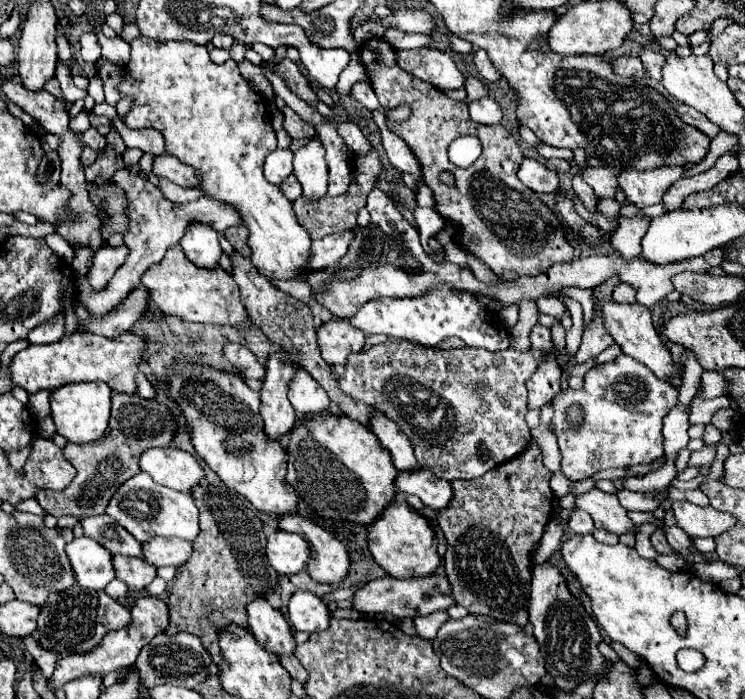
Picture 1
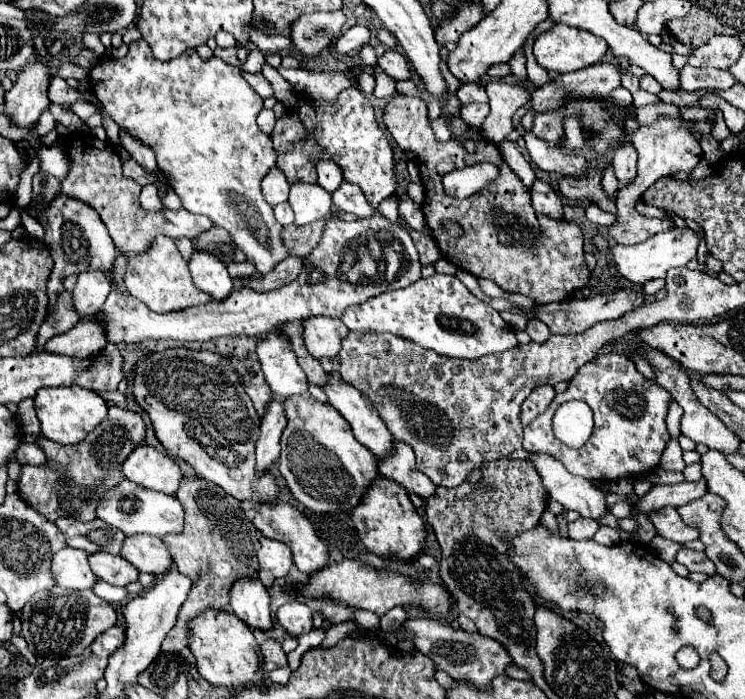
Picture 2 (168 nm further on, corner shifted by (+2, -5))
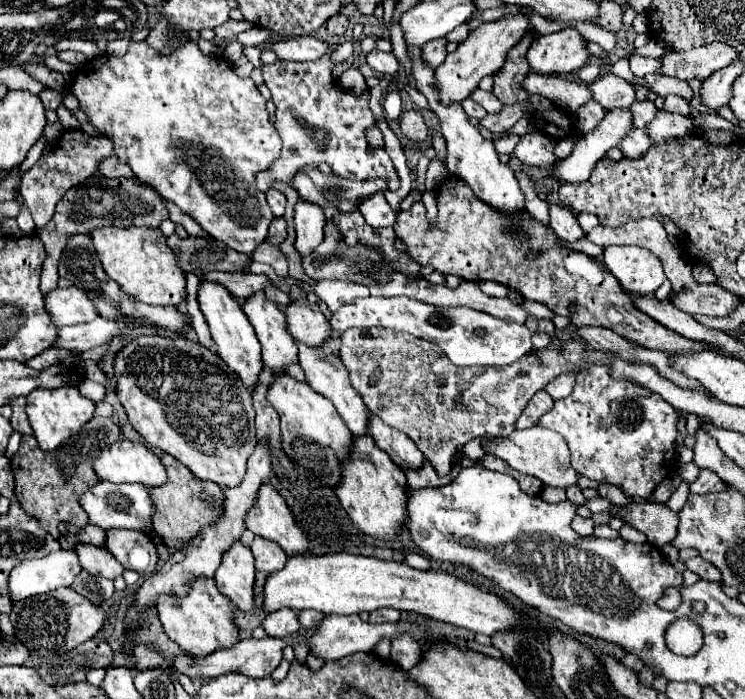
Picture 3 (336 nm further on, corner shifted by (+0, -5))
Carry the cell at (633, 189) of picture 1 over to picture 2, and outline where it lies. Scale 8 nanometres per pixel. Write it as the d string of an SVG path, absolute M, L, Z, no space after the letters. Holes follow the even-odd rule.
M622 145L622 149L616 149L612 165L620 185L630 185L636 179L636 157L638 155L632 145Z

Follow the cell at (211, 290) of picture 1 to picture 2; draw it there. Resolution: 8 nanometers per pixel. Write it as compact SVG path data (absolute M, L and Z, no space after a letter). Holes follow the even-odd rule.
M158 237L158 241L154 241L152 249L144 255L138 255L138 257L128 255L128 269L124 275L124 283L126 283L128 291L154 313L182 311L182 309L206 305L212 301L212 297L208 293L196 289L196 285L190 277L186 259L180 255L174 241L168 237Z

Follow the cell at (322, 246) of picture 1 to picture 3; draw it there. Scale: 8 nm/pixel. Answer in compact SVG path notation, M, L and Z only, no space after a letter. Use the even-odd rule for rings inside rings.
M206 273L200 277L200 281L210 281L210 283L220 283L224 285L236 299L246 299L252 293L264 289L268 285L266 275L256 275L256 273Z

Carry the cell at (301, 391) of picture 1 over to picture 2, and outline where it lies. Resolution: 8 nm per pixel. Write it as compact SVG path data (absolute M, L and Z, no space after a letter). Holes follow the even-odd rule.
M276 331L268 335L268 339L258 343L258 361L262 363L262 371L266 375L266 383L270 385L276 397L294 397L308 393L308 379L296 357L290 349L290 343Z

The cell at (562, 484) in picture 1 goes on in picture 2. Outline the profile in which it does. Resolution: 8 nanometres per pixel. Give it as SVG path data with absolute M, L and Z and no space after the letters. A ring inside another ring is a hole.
M532 453L530 461L538 469L550 499L558 501L564 509L574 509L582 517L590 517L594 521L600 521L608 513L606 493L596 489L584 477L574 477L566 473L560 461L544 453Z

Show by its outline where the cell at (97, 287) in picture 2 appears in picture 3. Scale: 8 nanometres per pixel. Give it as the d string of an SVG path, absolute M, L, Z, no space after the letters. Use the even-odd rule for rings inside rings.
M78 287L68 289L52 289L44 297L44 309L50 315L54 327L66 327L66 325L78 325L88 323L98 317L96 307L88 299L88 295Z

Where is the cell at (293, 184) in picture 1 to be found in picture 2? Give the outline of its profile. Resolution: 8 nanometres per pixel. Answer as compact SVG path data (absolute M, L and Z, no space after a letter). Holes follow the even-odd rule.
M288 201L286 203L278 203L276 207L274 207L274 213L276 213L276 219L278 219L278 223L280 225L290 225L290 223L294 223L294 211L292 211L292 207L288 205Z

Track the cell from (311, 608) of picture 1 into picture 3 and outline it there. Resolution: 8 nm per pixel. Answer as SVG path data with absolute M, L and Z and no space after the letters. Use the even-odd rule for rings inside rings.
M280 609L276 613L270 613L264 619L262 627L268 637L290 637L300 629L300 623L296 621L296 611Z

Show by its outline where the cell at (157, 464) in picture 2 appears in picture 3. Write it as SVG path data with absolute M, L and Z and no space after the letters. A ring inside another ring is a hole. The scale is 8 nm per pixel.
M128 439L116 441L114 445L102 449L92 463L92 469L100 481L110 483L140 483L146 487L156 487L166 481L160 459L142 443Z

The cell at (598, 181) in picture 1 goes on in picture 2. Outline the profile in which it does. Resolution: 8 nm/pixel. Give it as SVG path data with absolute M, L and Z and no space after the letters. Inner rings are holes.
M530 131L524 133L524 141L532 161L544 169L554 171L564 177L582 177L586 173L586 159L582 155L570 155L564 149L554 149L546 141L534 137Z

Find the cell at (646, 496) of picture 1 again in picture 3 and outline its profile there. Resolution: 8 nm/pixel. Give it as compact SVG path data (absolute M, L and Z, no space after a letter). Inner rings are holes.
M700 469L698 479L690 485L690 493L698 493L698 495L716 493L716 491L724 491L724 489L728 489L728 485L710 469Z

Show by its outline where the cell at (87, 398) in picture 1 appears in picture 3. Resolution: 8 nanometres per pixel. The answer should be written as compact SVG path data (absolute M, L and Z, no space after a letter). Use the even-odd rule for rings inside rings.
M64 385L58 389L34 389L26 397L26 415L32 425L32 433L44 451L54 451L62 441L66 441L76 429L88 423L94 415L94 403L88 401L76 387Z

